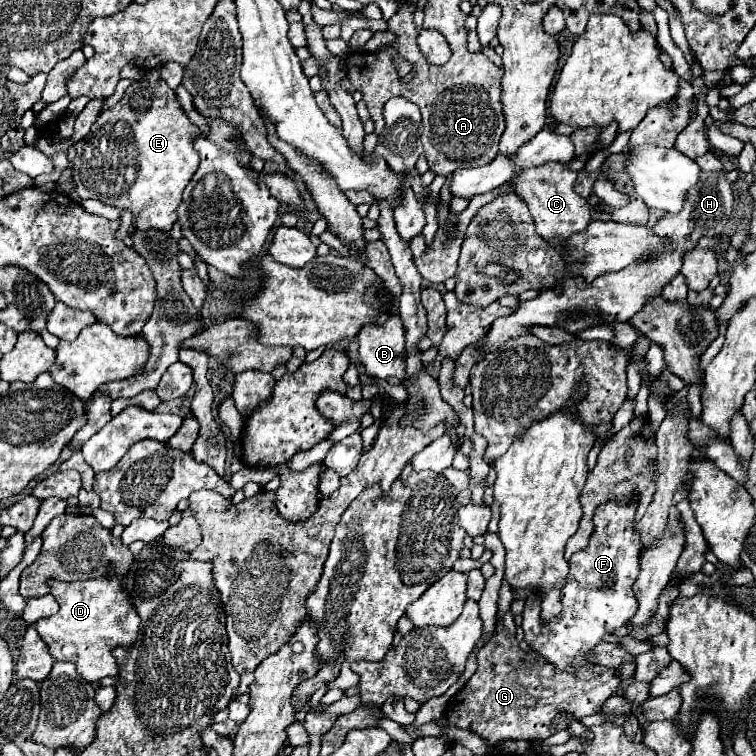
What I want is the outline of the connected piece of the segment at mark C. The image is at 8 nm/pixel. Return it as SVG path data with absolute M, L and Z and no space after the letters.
M564 163L530 167L530 169L518 171L510 179L510 183L514 185L514 193L528 205L528 209L534 217L538 235L544 237L546 241L550 241L550 245L558 253L564 251L566 241L572 233L586 229L586 225L590 223L590 207L588 207L586 199L574 191L574 181L576 181L576 173L566 169Z

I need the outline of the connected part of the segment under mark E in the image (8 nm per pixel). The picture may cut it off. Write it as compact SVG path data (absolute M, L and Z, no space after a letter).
M132 83L122 101L106 109L92 125L92 133L74 145L76 157L72 161L72 179L76 193L80 199L98 199L118 209L130 209L134 215L134 227L138 231L170 231L178 219L176 209L182 201L182 191L200 163L198 151L192 143L198 133L200 129L184 115L174 91L166 83Z

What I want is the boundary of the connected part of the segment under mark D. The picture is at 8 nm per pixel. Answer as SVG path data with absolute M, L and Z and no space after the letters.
M112 575L76 583L50 581L50 593L58 601L60 611L34 623L42 641L48 643L50 655L56 661L72 661L80 677L88 683L98 683L102 677L116 675L118 663L112 649L118 645L130 647L140 627L140 617L122 589L122 579Z

